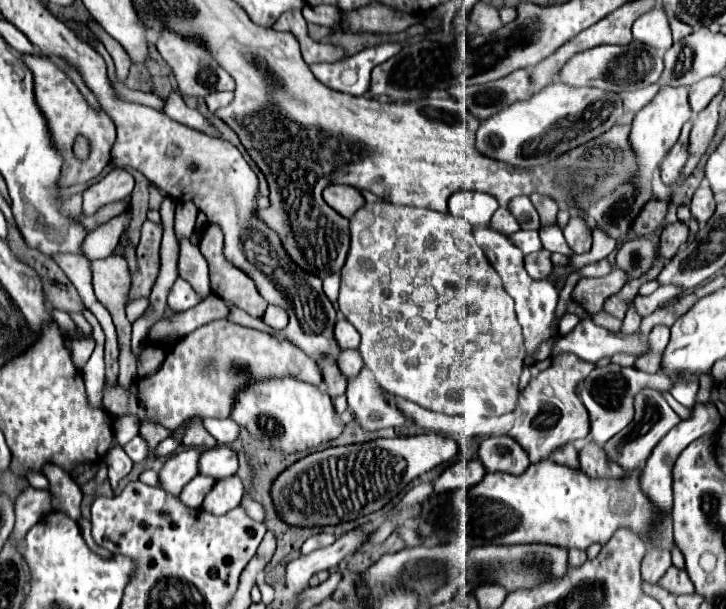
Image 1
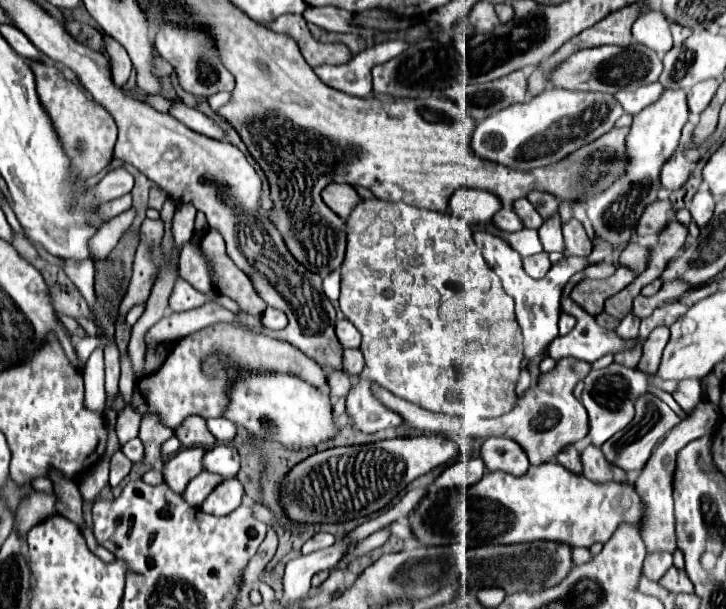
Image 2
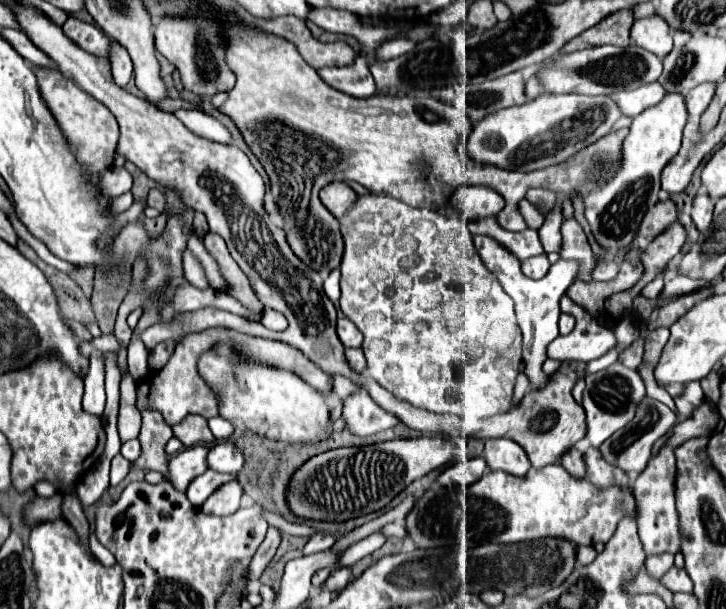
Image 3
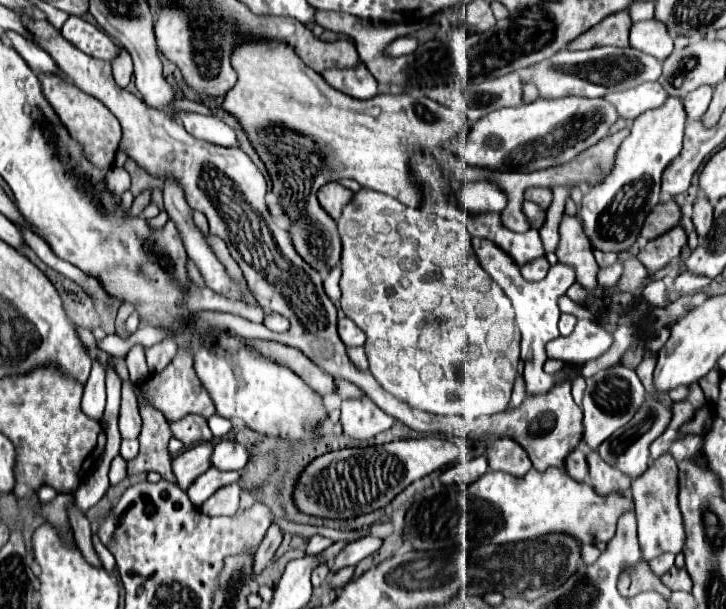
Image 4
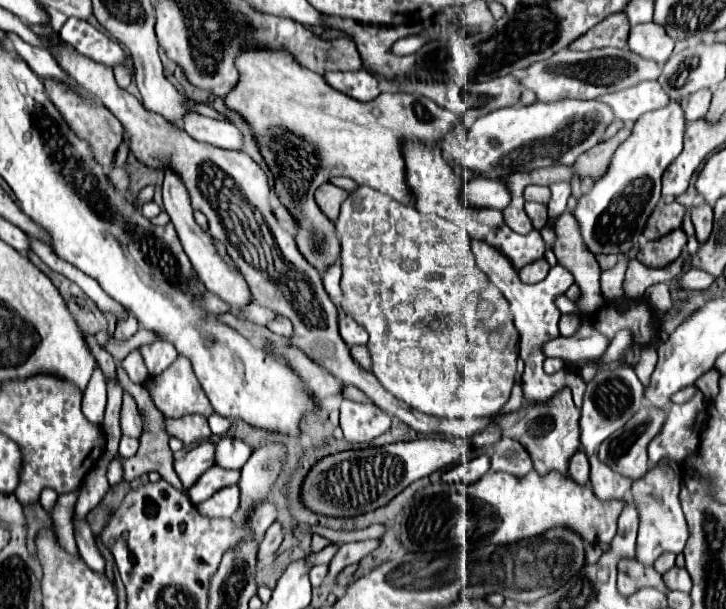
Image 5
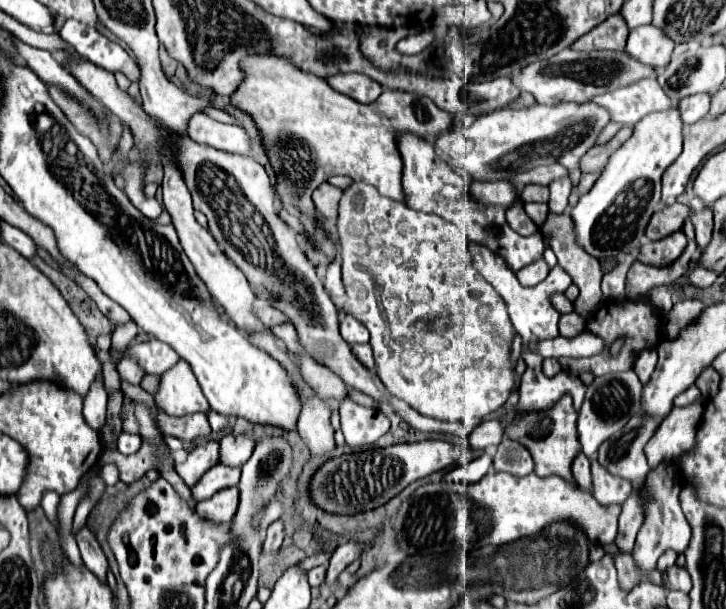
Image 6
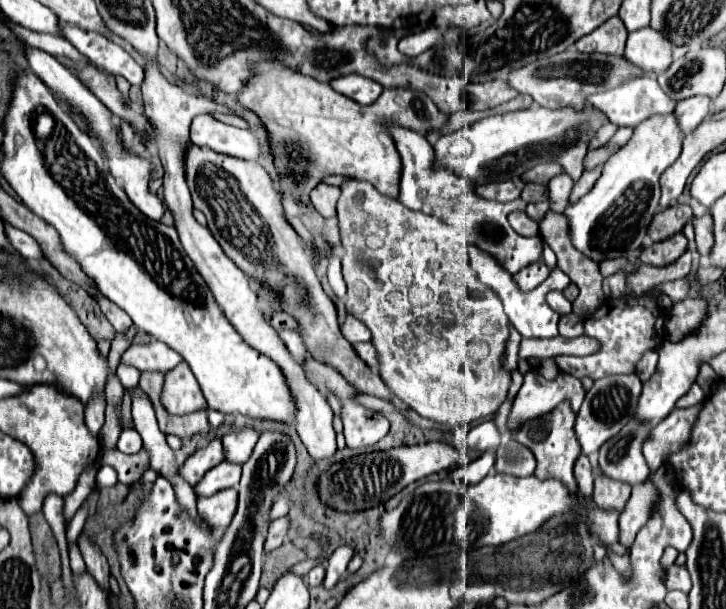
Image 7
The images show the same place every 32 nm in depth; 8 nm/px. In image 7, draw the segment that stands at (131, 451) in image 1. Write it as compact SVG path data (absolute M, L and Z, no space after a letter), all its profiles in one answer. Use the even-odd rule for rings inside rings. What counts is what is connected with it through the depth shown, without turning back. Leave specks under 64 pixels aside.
M124 428L122 434L120 434L120 440L118 440L116 448L120 452L124 452L124 454L136 454L142 448L142 438L140 438L140 434L136 430Z

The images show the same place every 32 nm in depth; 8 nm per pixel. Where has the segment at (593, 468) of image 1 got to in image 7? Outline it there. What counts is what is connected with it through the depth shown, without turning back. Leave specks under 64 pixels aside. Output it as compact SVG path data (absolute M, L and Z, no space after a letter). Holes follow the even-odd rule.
M598 466L594 468L594 494L592 494L594 502L604 508L604 510L620 510L624 508L624 504L630 498L630 484L624 484L620 480L612 480L608 478Z

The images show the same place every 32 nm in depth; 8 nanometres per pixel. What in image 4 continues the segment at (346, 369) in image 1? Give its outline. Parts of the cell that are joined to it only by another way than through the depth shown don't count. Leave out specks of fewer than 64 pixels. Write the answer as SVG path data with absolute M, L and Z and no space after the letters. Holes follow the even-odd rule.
M358 346L358 348L350 348L348 350L348 358L350 358L350 362L358 368L358 370L366 370L368 368L368 360L366 360L366 356L364 356L364 348L362 346Z

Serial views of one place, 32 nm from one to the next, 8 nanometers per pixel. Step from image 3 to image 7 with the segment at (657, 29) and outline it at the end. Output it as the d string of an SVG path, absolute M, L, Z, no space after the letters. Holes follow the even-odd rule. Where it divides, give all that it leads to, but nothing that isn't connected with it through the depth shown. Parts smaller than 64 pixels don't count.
M646 26L628 34L624 56L644 68L650 76L656 76L672 62L672 44L662 36L662 32Z

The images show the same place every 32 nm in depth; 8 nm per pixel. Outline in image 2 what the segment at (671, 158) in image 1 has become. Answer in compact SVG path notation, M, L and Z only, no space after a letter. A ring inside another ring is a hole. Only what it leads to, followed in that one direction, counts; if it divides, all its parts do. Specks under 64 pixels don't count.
M686 122L686 126L682 128L682 138L680 138L678 148L674 150L672 158L668 158L662 166L660 178L662 178L664 188L668 188L668 190L676 190L688 180L688 176L692 172L692 164L702 154L692 144L692 128L694 128L694 122Z

